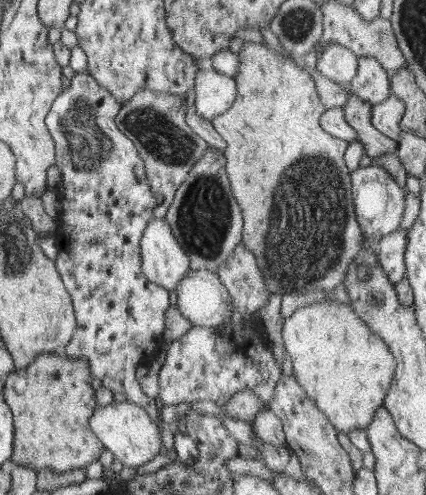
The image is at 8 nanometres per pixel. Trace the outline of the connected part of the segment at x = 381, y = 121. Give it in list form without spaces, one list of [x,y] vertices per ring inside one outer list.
[[[391,93],[388,99],[372,106],[371,122],[380,133],[398,141],[403,133],[400,122],[404,115],[404,101]]]

